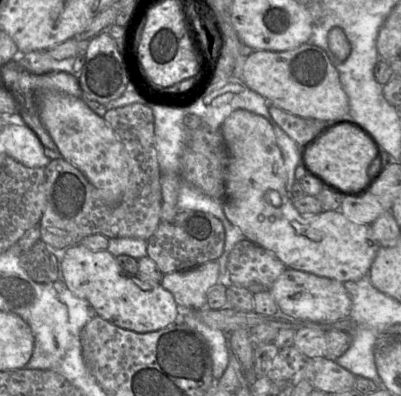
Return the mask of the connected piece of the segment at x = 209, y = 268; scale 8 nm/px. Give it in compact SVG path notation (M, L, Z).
M210 261L189 270L165 274L160 281L182 310L207 307L207 293L222 281L217 261Z

